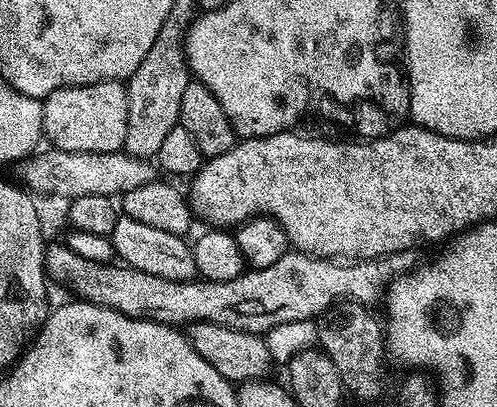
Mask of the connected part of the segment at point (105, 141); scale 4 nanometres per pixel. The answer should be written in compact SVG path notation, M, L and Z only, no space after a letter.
M121 81L64 87L42 101L42 131L45 140L60 151L117 153L126 144L128 95Z

